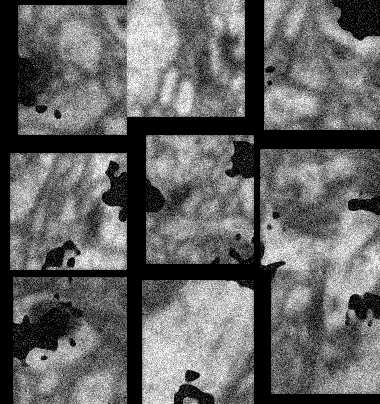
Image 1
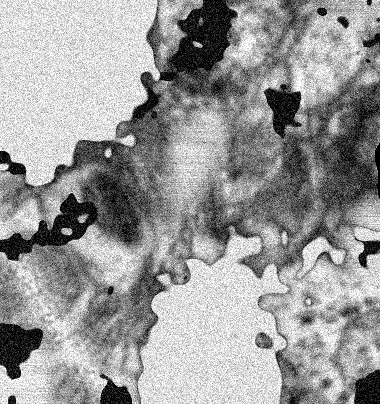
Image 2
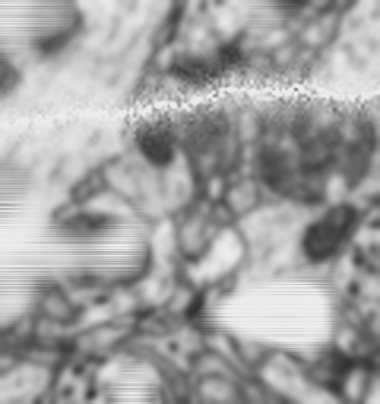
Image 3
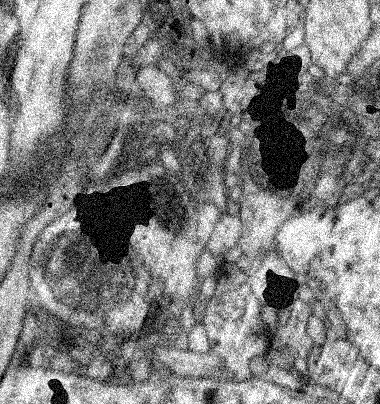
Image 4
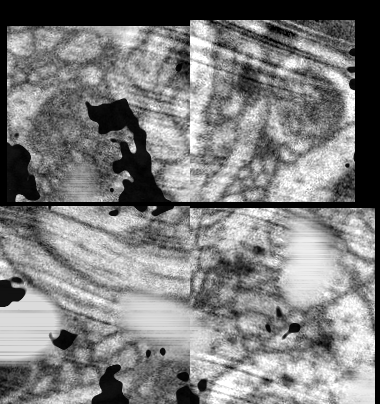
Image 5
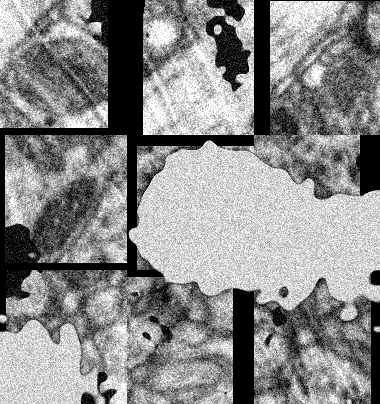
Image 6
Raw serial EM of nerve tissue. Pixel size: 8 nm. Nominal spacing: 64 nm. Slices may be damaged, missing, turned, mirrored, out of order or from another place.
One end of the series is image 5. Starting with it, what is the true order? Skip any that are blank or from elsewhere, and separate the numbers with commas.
5, 4, 2, 1, 6, 3

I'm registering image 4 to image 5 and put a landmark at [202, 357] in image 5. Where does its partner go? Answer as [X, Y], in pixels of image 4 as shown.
[350, 377]

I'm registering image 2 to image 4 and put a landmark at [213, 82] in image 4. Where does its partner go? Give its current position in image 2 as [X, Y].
[172, 98]

